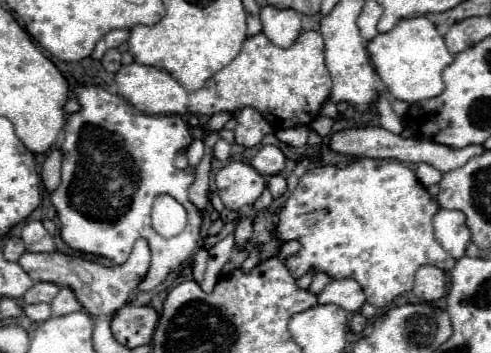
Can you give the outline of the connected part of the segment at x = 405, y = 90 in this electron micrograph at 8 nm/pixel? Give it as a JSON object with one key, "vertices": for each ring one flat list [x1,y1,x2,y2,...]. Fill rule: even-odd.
{"vertices":[[425,16,401,20,391,32,377,34,373,40,369,40,367,52,375,66,375,72,385,82,389,92,397,100,403,100,407,104,439,96,443,92,441,72,453,62,453,56,449,54,443,36]]}

